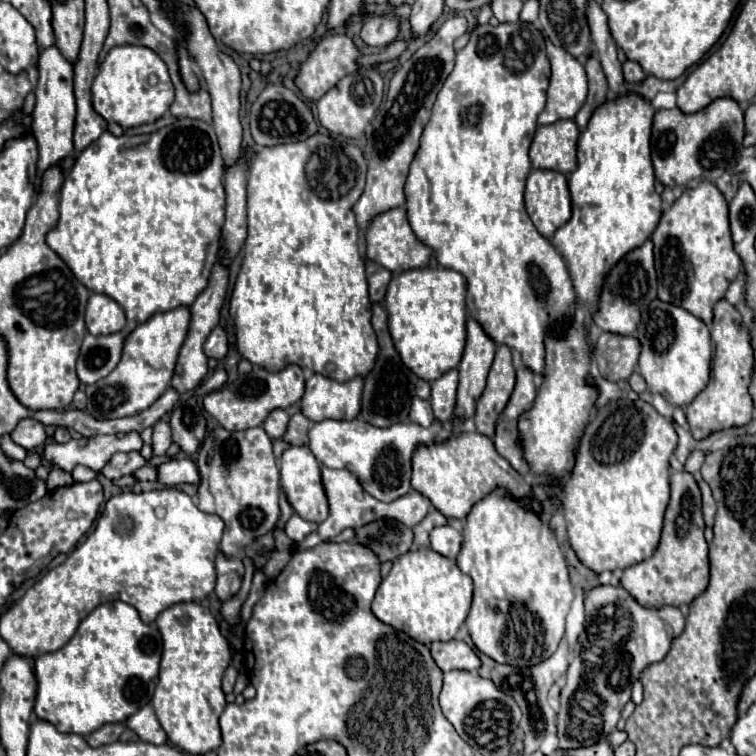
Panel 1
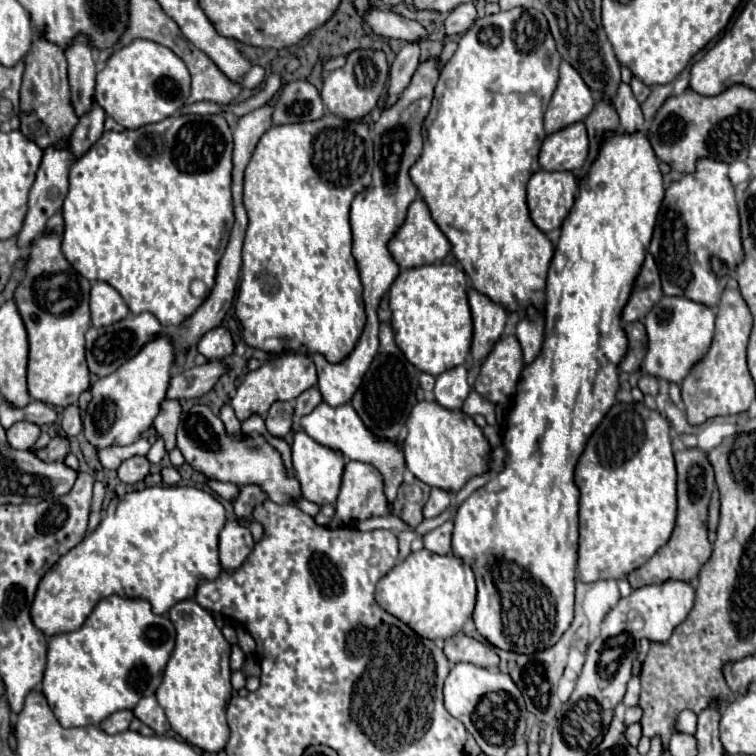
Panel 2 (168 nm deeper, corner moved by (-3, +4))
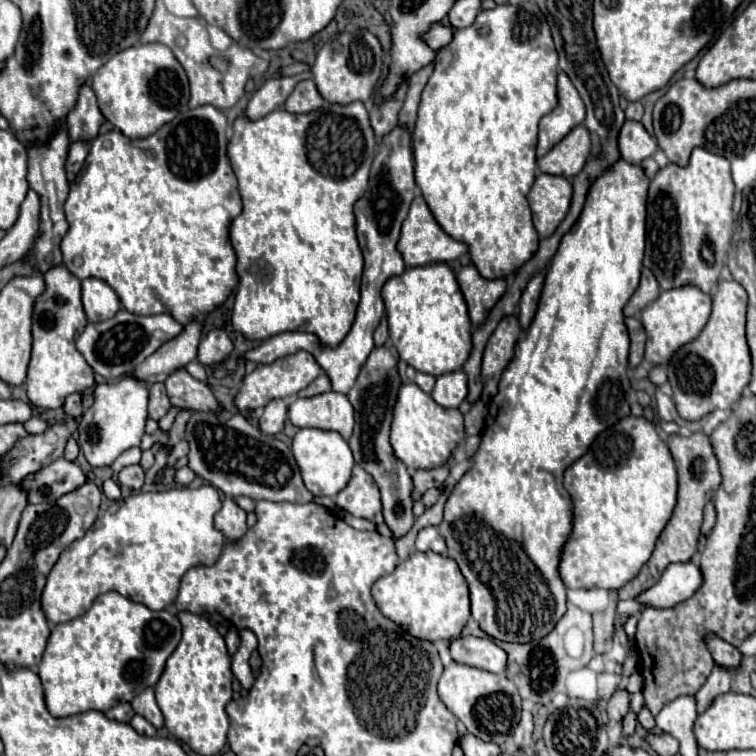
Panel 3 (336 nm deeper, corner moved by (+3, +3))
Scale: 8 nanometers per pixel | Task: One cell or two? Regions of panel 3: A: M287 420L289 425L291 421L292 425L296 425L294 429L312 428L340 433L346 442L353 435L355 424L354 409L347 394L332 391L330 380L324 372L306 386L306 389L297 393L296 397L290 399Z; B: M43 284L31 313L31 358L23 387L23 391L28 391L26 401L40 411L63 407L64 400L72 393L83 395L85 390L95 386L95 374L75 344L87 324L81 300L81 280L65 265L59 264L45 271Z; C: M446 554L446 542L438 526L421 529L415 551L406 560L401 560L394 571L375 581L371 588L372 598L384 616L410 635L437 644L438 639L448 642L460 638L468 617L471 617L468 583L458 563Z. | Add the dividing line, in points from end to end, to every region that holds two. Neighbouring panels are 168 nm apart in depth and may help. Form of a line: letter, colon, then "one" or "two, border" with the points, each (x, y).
A: two, border (331, 390), (314, 396), (296, 397)
B: one
C: two, border (415, 550), (432, 550), (445, 555)

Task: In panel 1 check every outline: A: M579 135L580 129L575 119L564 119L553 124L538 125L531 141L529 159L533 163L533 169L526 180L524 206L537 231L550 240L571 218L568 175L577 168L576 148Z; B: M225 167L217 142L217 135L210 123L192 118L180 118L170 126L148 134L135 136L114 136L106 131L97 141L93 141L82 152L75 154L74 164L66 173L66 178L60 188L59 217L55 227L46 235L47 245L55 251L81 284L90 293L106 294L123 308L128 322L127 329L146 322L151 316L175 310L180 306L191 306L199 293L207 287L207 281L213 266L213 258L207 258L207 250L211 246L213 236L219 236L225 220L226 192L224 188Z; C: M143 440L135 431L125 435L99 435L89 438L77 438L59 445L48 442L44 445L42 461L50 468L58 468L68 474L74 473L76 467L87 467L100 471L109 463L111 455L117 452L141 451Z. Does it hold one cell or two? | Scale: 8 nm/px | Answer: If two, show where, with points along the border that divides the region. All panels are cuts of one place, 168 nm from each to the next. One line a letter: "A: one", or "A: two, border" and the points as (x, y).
A: two, border (533, 168), (554, 169), (567, 175)
B: one
C: one

